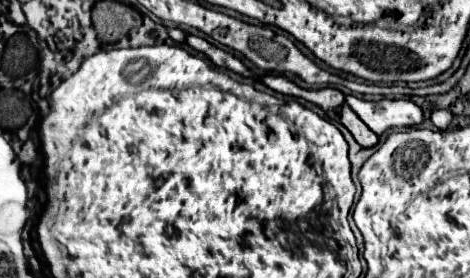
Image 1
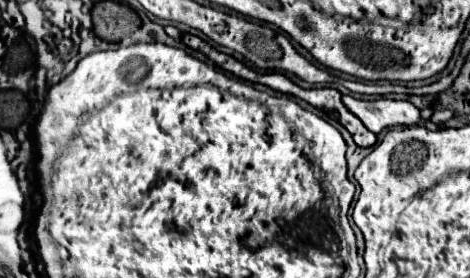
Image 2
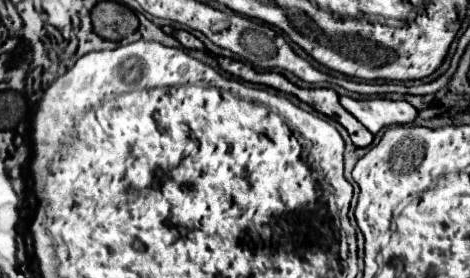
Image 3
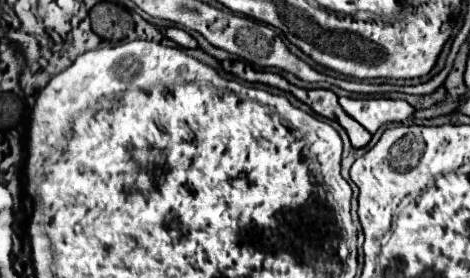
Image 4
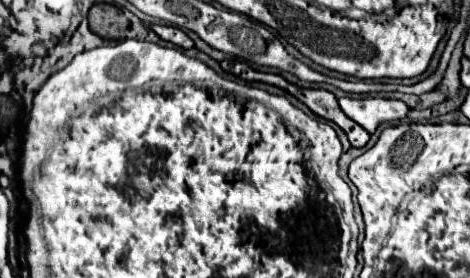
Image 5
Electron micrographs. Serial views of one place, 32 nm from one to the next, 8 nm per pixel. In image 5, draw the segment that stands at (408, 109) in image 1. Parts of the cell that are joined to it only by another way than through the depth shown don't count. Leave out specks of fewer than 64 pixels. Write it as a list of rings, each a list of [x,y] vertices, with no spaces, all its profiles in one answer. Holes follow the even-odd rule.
[[[340,98],[338,100],[342,112],[366,128],[366,132],[374,132],[380,122],[402,120],[408,116],[410,108],[402,100],[394,98]]]

